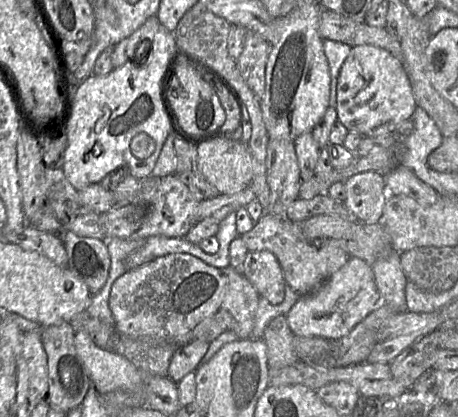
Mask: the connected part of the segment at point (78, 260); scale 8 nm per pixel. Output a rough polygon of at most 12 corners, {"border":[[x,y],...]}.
{"border":[[67,230],[67,266],[89,289],[104,286],[108,239]]}

